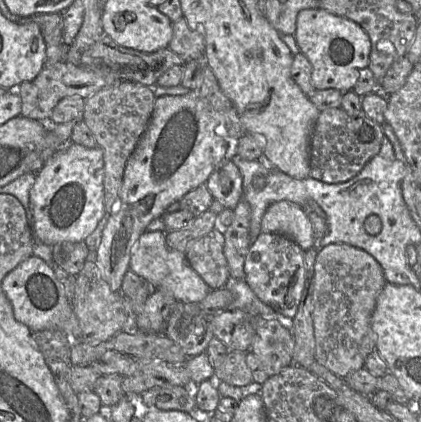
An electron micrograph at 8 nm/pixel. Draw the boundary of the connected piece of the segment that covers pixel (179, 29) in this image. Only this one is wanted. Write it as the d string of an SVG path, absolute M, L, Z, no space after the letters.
M184 17L173 23L173 37L168 48L186 60L201 59L205 55L203 36L190 28Z

